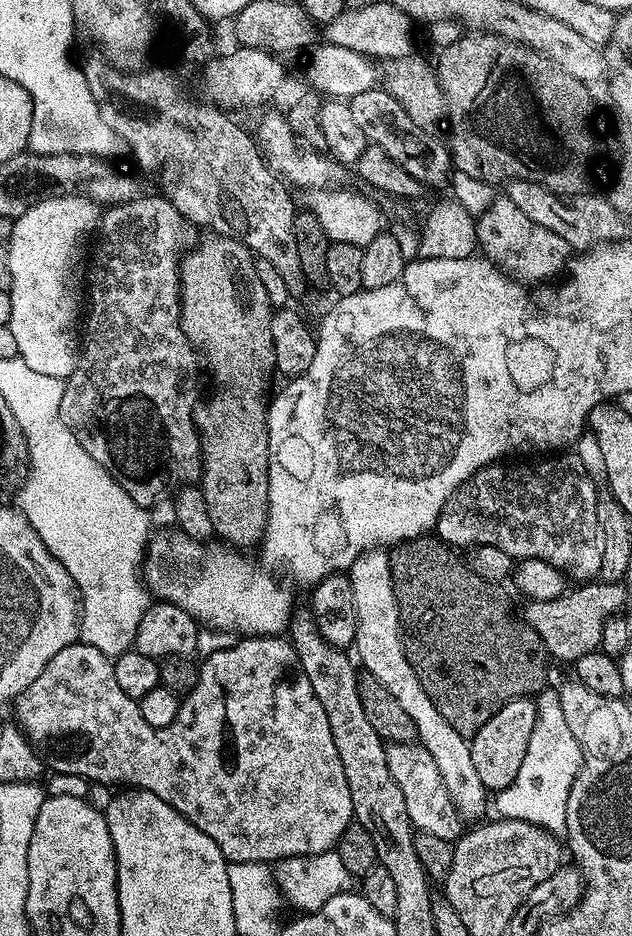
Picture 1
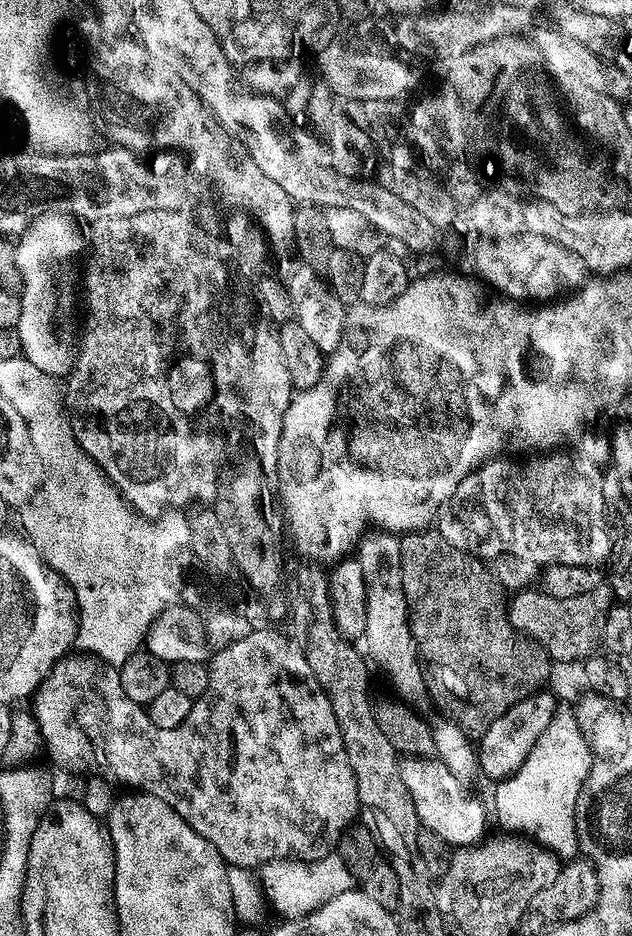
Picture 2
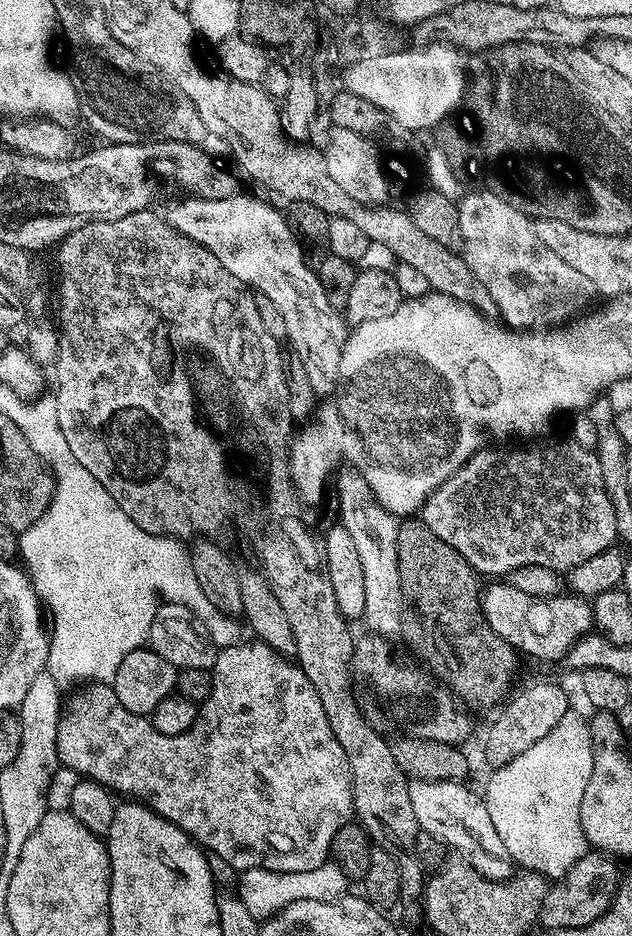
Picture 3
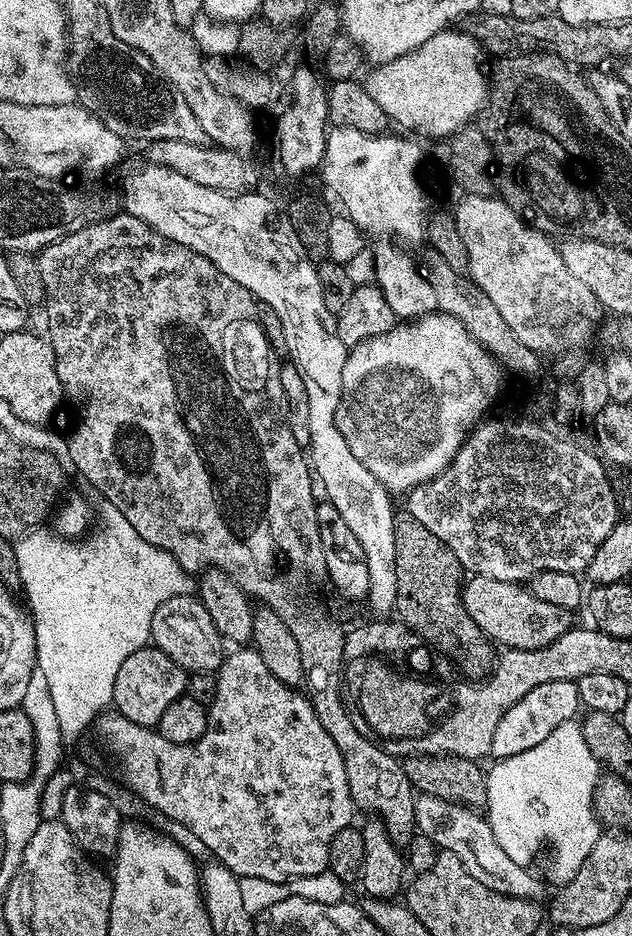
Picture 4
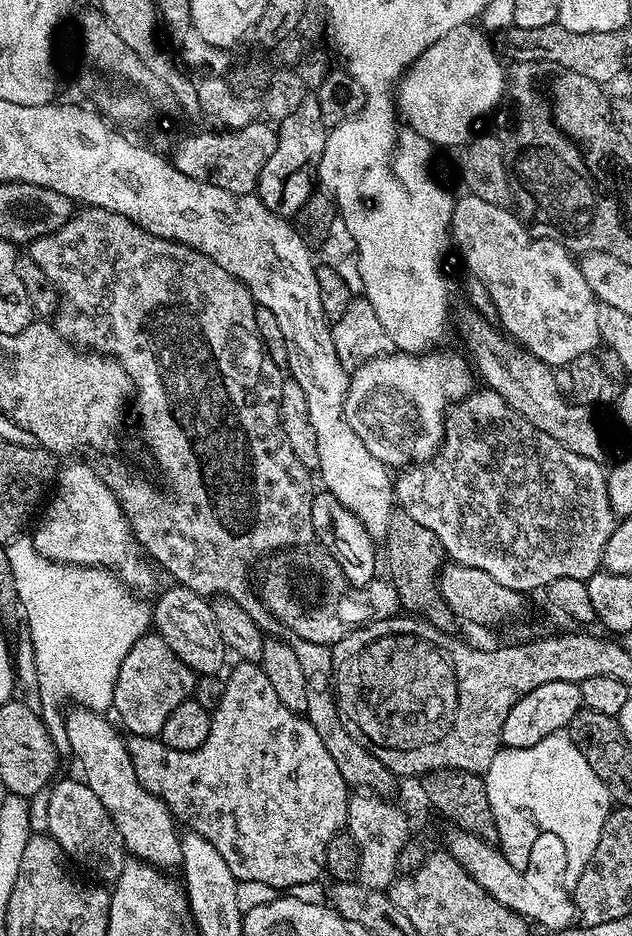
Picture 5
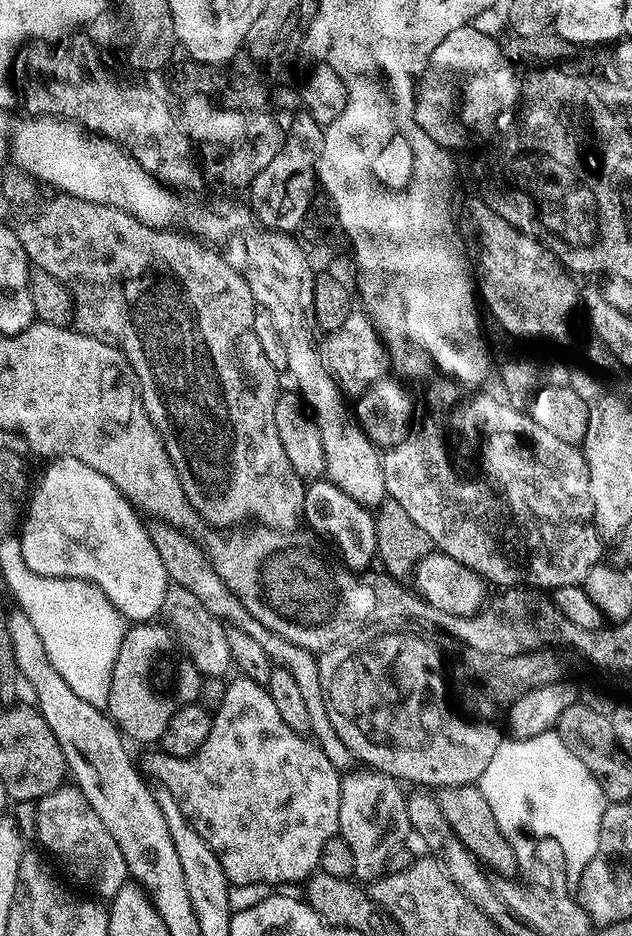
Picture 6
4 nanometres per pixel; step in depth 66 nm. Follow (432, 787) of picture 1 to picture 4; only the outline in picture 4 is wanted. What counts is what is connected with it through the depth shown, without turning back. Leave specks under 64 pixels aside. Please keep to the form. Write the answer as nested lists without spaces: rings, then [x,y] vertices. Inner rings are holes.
[[[420,794],[416,796],[416,828],[419,835],[434,841],[437,849],[450,854],[458,854],[462,866],[466,866],[468,874],[478,878],[478,882],[482,882],[482,886],[503,896],[517,896],[520,900],[539,897],[541,877],[539,875],[536,877],[535,871],[518,866],[518,862],[513,862],[506,855],[506,850],[502,850],[502,846],[498,846],[498,838],[494,838],[494,830],[479,811],[465,808],[463,804],[452,804],[449,800],[443,800],[437,796]]]

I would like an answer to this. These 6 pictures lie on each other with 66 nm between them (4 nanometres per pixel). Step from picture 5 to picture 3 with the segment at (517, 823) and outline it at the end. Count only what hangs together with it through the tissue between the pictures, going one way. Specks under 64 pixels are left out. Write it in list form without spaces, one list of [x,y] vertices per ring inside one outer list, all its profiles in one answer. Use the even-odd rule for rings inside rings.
[[[570,710],[562,722],[558,722],[558,726],[554,726],[554,730],[542,738],[542,742],[534,742],[526,754],[491,773],[488,789],[482,792],[482,799],[490,810],[490,822],[494,822],[494,830],[498,830],[498,838],[502,838],[502,846],[506,846],[513,865],[529,872],[538,872],[555,882],[589,851],[588,839],[580,825],[580,803],[582,794],[586,794],[586,782],[590,782],[593,747],[589,721],[583,720],[576,710]]]

